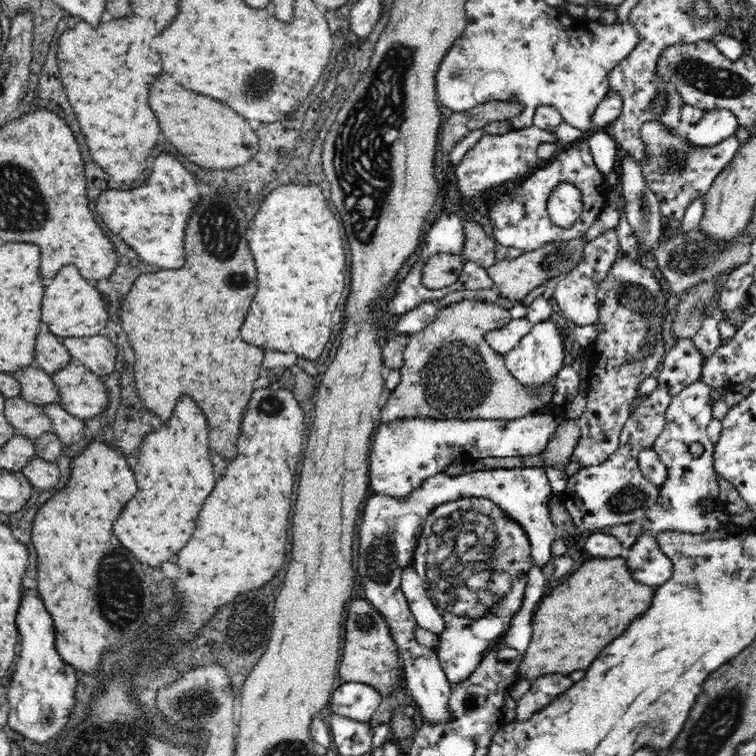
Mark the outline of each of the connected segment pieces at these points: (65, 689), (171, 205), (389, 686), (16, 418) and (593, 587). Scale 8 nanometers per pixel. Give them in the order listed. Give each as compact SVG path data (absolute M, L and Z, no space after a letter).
M34 590L24 592L16 614L16 626L20 632L22 650L16 658L16 670L8 688L9 708L12 708L8 724L12 730L18 730L22 736L30 740L46 742L60 734L70 720L70 712L76 702L76 674L72 665L62 659L56 651L52 617Z
M162 152L154 160L148 180L134 190L106 190L96 202L104 227L118 234L134 252L150 265L182 268L184 264L184 228L200 192L192 174L170 154Z
M360 598L347 604L346 614L344 653L337 665L340 678L344 682L370 684L383 698L392 695L398 686L402 686L402 664L386 619L366 599Z
M21 396L6 400L6 420L16 434L32 440L51 430L51 420L43 407L26 402Z
M624 555L613 559L592 559L586 561L560 586L556 586L538 606L534 614L534 636L530 646L523 654L522 662L516 670L516 680L534 680L539 676L552 673L569 675L572 671L586 670L592 664L592 658L600 654L600 650L618 638L626 626L650 608L656 587L646 586L632 577L630 569L626 566Z

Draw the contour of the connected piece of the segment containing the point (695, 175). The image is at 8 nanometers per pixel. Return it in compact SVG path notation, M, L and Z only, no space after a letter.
M658 121L645 122L641 126L641 139L645 144L645 159L637 161L641 166L648 188L658 197L659 209L664 221L678 223L684 218L686 208L696 199L704 197L714 179L728 166L737 154L742 142L734 134L709 147L696 147L678 131Z

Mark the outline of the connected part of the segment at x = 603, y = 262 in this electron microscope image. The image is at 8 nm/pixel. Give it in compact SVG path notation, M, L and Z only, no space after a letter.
M608 230L598 238L594 238L585 245L585 258L578 262L565 276L559 278L557 285L553 286L550 297L555 308L564 318L568 318L577 325L595 325L598 322L597 293L600 284L606 280L606 275L619 253L618 234L615 230Z

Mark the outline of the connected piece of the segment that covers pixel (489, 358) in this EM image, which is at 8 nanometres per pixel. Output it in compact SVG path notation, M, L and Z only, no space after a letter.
M475 297L473 299L463 299L459 302L451 303L449 306L442 307L437 314L437 317L426 327L423 328L419 333L413 334L406 345L405 352L403 353L403 366L399 368L400 373L400 384L388 394L385 398L383 405L377 411L376 417L378 423L387 423L390 421L395 421L396 419L414 418L414 417L428 417L438 420L470 420L470 419L482 419L482 420L512 420L519 419L528 415L554 415L558 419L564 420L567 405L558 406L553 403L553 394L555 383L554 380L538 390L529 390L525 388L523 384L519 383L517 378L507 369L505 366L504 355L500 355L498 352L494 351L493 348L488 344L485 339L485 334L491 330L505 327L513 317L509 314L508 309L504 309L500 305L496 305L492 302L487 302L486 300L477 300Z

